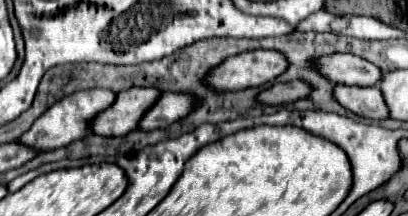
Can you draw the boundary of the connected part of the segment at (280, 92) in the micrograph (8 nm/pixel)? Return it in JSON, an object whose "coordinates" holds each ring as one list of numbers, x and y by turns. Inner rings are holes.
{"coordinates":[[289,81,289,83,275,83,273,87,269,87,267,91,263,91,259,95,261,103,269,103,269,105,289,105,295,103,299,99,307,99,311,95,311,87,305,81]]}

